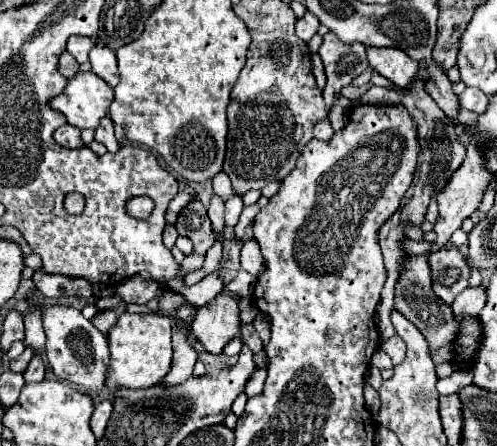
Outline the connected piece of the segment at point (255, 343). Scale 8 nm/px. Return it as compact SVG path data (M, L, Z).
M243 324L243 326L241 326L241 340L243 340L243 344L245 344L251 352L259 352L259 350L263 348L263 344L261 344L261 340L259 340L259 334L257 334L257 330L253 328L253 324Z

